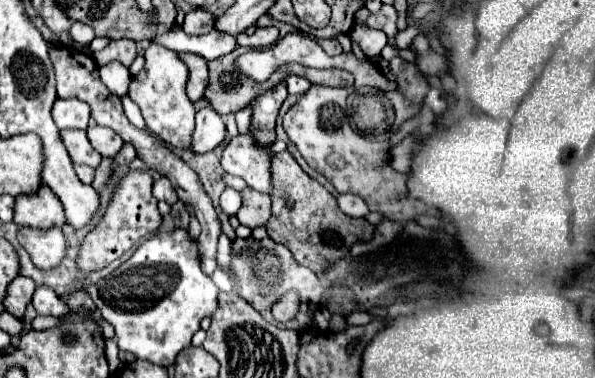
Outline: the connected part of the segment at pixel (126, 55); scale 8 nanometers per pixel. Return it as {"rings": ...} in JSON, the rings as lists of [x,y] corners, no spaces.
{"rings":[[[121,38],[121,40],[109,42],[107,48],[95,52],[93,56],[95,56],[95,62],[97,62],[99,66],[103,66],[103,64],[107,64],[107,62],[113,62],[113,60],[119,60],[121,64],[131,66],[135,54],[137,54],[135,42],[133,42],[133,40],[127,40],[127,38]]]}

